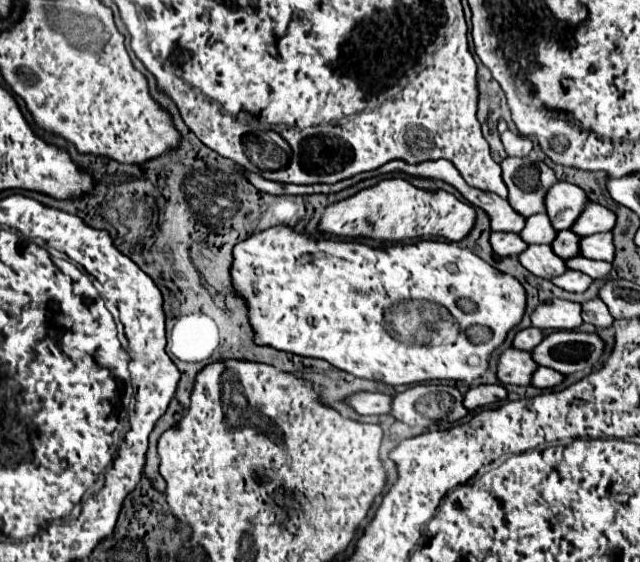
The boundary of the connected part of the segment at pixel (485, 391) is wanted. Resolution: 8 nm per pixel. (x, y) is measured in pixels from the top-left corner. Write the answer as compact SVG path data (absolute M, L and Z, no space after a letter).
M477 385L471 387L465 397L463 397L463 405L473 411L475 407L485 407L491 403L499 403L507 399L507 391L503 385Z

